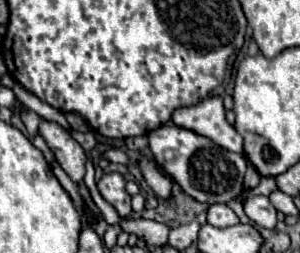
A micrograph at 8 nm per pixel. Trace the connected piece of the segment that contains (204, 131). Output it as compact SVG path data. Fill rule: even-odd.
M211 96L195 106L175 110L173 124L209 138L211 142L215 142L225 150L237 154L243 152L243 138L225 120L225 108L221 96Z

